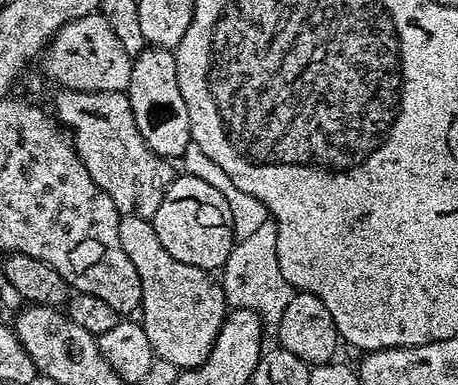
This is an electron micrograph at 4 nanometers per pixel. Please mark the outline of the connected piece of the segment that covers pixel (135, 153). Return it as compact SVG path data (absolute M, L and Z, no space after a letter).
M61 90L56 99L57 120L70 132L76 155L86 165L90 177L114 201L121 216L136 216L151 220L162 205L162 197L174 178L173 164L163 159L138 133L130 109L130 101L123 91L82 92Z

